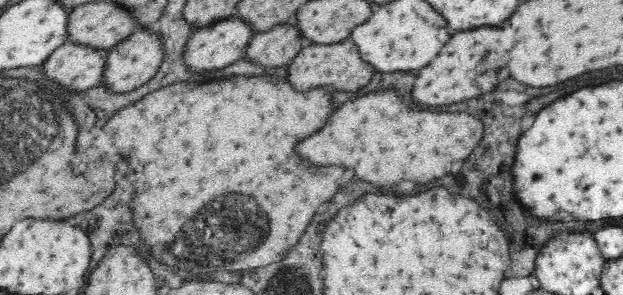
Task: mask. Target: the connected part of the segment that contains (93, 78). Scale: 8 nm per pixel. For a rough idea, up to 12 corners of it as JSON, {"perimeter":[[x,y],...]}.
{"perimeter":[[69,41],[41,67],[67,89],[103,80],[108,49]]}

